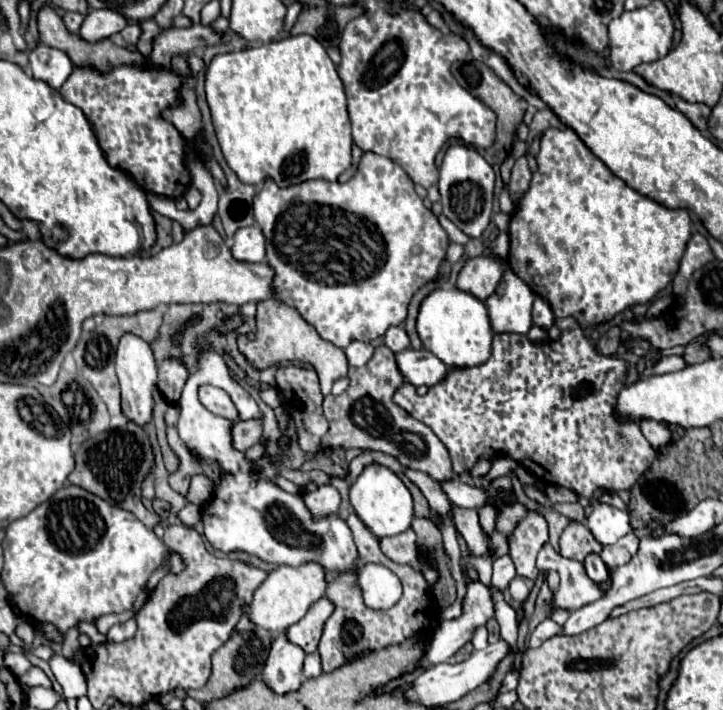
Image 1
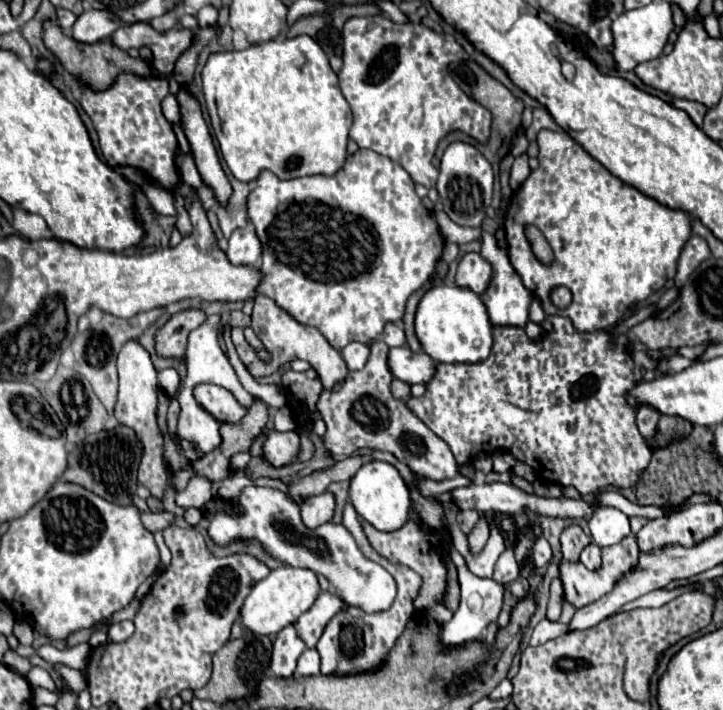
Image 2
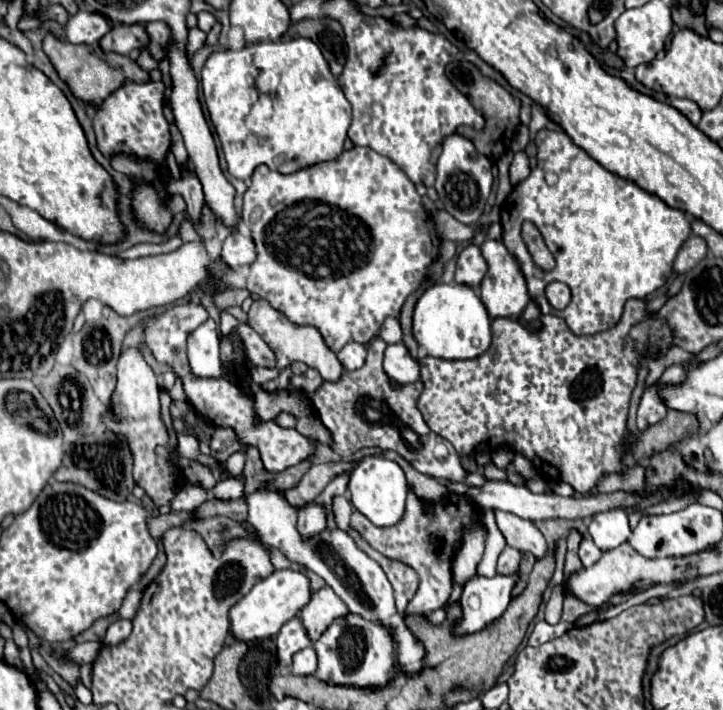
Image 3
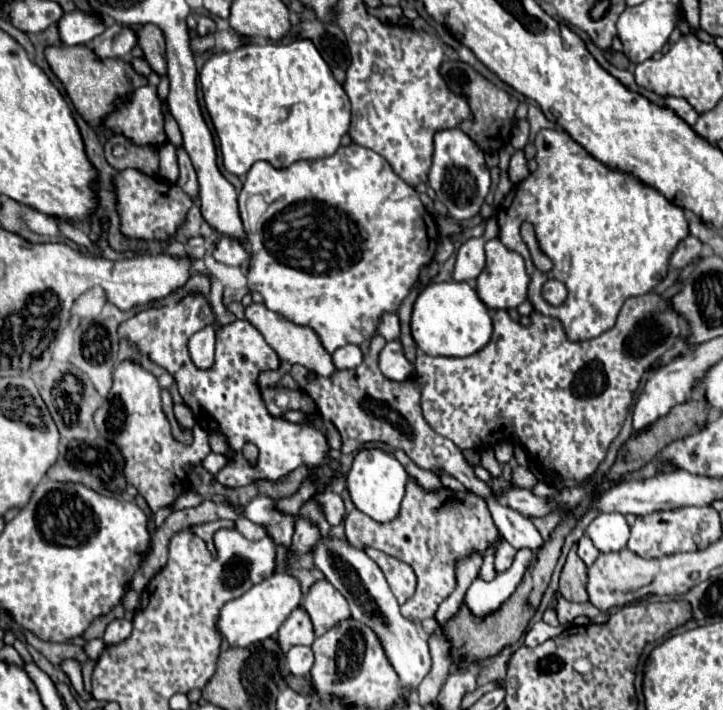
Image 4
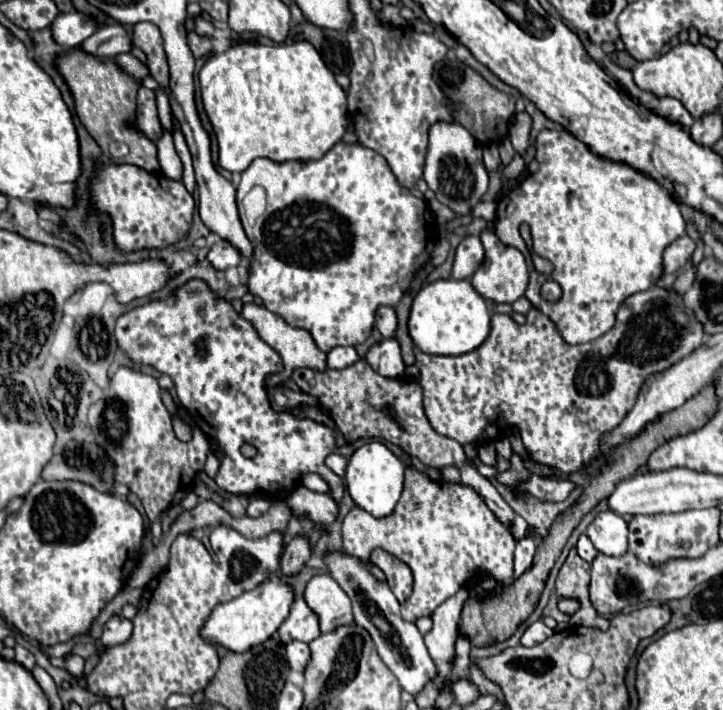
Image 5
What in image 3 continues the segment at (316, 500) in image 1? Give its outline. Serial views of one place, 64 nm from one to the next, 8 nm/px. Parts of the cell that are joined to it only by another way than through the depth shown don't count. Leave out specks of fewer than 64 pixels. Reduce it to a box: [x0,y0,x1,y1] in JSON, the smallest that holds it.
[298,504,326,538]

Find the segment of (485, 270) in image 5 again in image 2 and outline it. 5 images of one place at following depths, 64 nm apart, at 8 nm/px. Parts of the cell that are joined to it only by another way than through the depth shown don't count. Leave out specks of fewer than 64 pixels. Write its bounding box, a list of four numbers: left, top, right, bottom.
[480,234,532,326]

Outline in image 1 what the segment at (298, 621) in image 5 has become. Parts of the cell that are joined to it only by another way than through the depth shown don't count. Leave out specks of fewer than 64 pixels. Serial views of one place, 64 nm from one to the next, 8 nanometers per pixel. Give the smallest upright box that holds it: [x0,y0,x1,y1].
[262,632,306,694]

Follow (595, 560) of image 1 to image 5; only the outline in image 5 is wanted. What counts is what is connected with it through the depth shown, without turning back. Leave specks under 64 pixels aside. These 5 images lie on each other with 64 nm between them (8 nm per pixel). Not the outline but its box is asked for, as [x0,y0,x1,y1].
[576,534,598,562]

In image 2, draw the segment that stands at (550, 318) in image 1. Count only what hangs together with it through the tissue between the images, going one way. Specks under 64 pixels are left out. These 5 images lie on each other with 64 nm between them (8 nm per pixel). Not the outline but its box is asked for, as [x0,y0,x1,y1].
[528,298,546,324]

